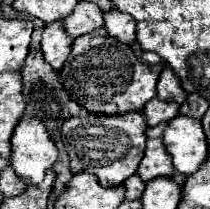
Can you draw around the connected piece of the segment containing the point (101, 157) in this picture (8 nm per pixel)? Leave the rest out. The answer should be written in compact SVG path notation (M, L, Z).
M81 111L77 117L69 117L61 127L61 139L69 153L71 173L93 173L103 187L123 185L125 179L135 175L145 153L145 117L143 113L125 113L117 117L95 115Z

